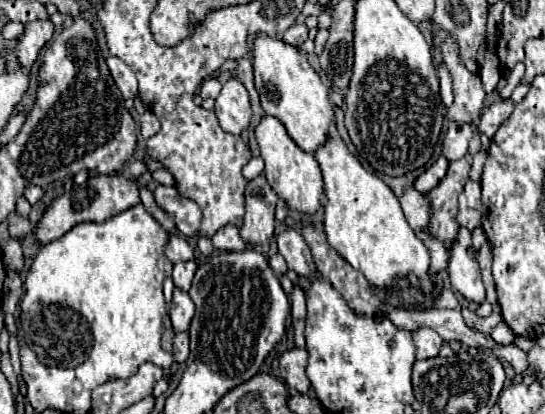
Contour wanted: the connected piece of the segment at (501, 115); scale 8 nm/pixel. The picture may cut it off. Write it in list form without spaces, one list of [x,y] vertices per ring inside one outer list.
[[[518,85],[518,87],[514,89],[514,93],[512,93],[510,99],[494,101],[488,109],[484,109],[484,113],[482,113],[482,117],[480,117],[480,125],[478,125],[480,133],[484,133],[486,137],[492,139],[494,131],[498,129],[498,125],[504,123],[504,121],[510,117],[510,113],[512,113],[514,107],[524,99],[526,93],[528,93],[528,85]]]

